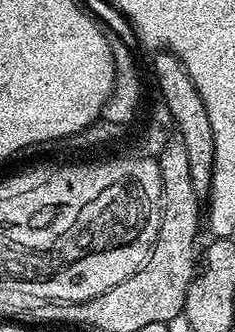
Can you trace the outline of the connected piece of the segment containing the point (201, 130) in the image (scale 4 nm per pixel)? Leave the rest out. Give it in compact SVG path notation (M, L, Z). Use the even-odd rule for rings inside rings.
M169 53L155 55L158 56L154 59L154 79L158 82L159 93L162 94L159 95L161 102L166 103L168 109L171 110L174 118L173 126L176 130L178 129L176 131L177 138L181 139L184 149L188 149L188 174L192 176L192 189L196 189L196 193L200 197L209 196L212 171L216 161L216 141L212 141L212 125L208 121L208 109L204 109L204 101L200 101L200 93L196 93L196 85L192 85L192 77L188 77L182 62Z

